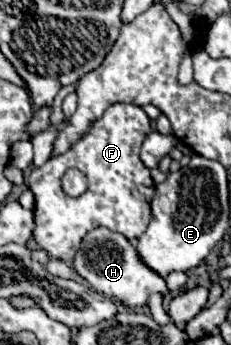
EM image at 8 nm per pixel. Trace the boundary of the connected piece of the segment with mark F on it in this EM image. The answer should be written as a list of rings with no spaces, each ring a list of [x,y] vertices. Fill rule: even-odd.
[[[114,103],[66,153],[50,157],[42,167],[32,169],[26,183],[36,199],[34,239],[38,247],[48,251],[50,257],[72,265],[80,251],[84,233],[92,229],[106,227],[122,233],[130,241],[138,239],[146,231],[156,187],[152,183],[150,169],[140,161],[140,147],[150,131],[150,119],[142,107],[132,103]],[[70,167],[78,167],[88,177],[88,191],[84,197],[70,199],[62,193],[60,179]]]

